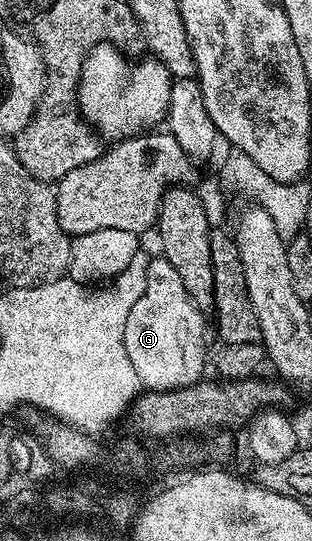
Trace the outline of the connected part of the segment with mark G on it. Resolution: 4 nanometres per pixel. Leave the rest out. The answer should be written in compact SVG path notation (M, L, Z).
M162 257L151 260L146 291L126 320L125 347L143 386L150 391L173 391L201 382L204 371L205 312L194 305L182 277Z

